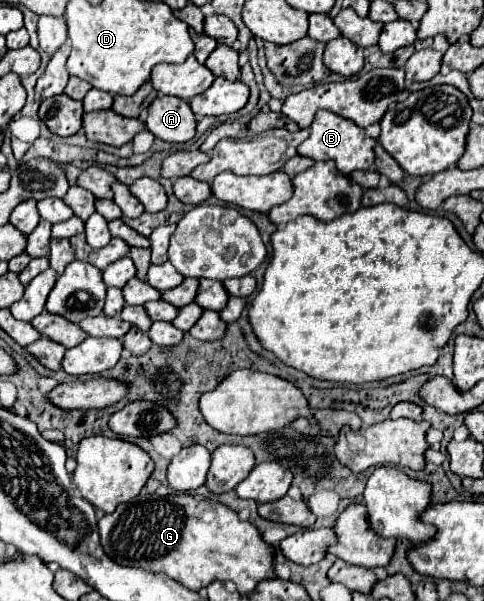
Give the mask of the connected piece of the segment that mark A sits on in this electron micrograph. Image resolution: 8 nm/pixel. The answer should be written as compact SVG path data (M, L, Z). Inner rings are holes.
M158 96L148 106L146 128L164 142L188 142L196 134L196 118L190 104L176 96Z

